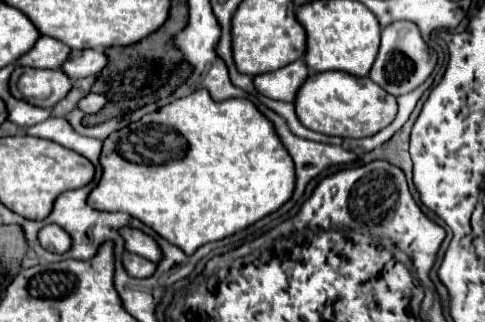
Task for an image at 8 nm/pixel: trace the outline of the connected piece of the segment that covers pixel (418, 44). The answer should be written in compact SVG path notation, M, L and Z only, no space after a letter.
M395 21L393 25L387 25L381 33L379 53L371 67L369 77L377 85L381 85L387 93L399 97L425 83L435 65L437 65L437 53L423 41L419 27L413 21Z

